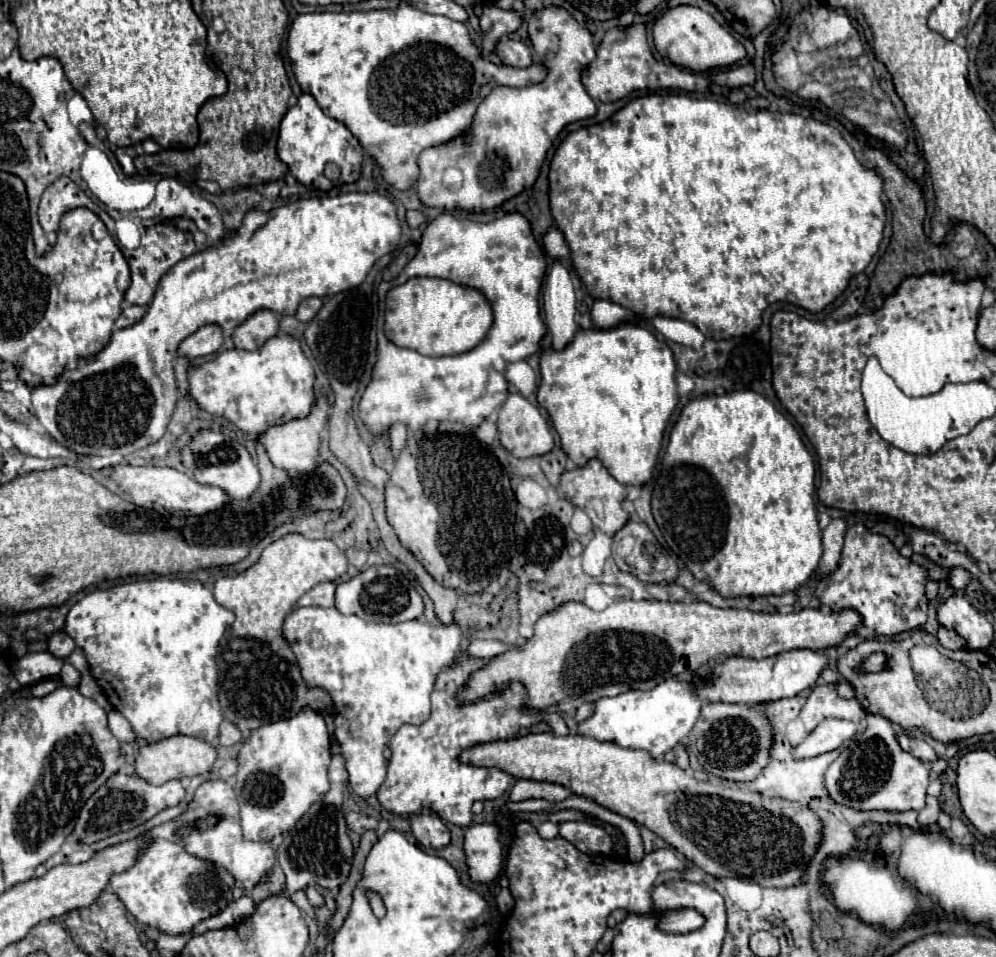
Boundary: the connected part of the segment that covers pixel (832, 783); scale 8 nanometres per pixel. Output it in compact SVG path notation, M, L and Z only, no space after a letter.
M867 714L867 728L861 738L849 740L837 760L825 772L825 790L837 804L845 804L859 812L885 810L885 812L907 812L921 810L925 806L925 790L929 784L927 766L901 750L895 740L893 726L879 714Z

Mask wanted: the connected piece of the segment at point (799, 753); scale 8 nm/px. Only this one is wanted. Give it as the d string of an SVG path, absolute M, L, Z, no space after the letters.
M825 718L809 736L793 750L795 760L815 758L819 754L837 750L845 740L857 732L857 724L841 718Z

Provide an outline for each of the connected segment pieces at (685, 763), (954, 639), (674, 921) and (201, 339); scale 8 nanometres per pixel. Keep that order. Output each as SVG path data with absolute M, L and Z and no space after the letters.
M677 744L675 748L671 748L667 754L665 754L665 760L667 762L673 762L685 770L689 770L689 758L687 758L687 748L683 744Z
M941 626L937 636L939 636L939 642L943 644L943 648L949 648L949 650L963 650L965 648L965 640L959 634L955 634L953 630L947 630Z
M695 910L667 912L659 924L659 928L665 932L691 932L699 926L703 926L703 916Z
M207 324L181 342L179 356L189 356L189 358L207 356L217 352L221 344L223 344L223 330L215 324Z

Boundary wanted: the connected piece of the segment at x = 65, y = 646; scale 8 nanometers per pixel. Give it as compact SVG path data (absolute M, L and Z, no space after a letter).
M55 632L47 638L47 652L53 654L55 658L67 660L73 650L75 650L75 642L65 632Z

